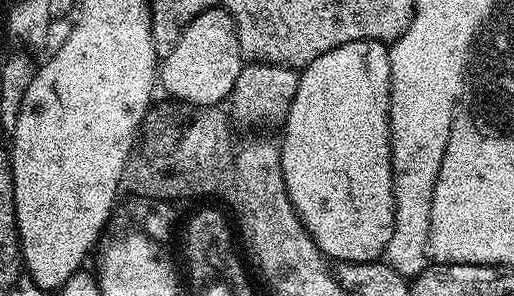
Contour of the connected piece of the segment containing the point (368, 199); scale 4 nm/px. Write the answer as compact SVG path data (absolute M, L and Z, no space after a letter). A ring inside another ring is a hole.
M367 40L366 42L348 42L331 52L323 52L308 66L300 71L297 80L295 100L291 100L291 108L285 113L283 125L285 135L280 135L281 167L285 191L289 193L291 204L297 210L301 223L313 238L313 242L330 260L342 262L375 262L388 251L389 242L393 239L395 216L397 215L397 197L393 194L393 140L389 133L389 89L391 88L390 47L384 42Z

